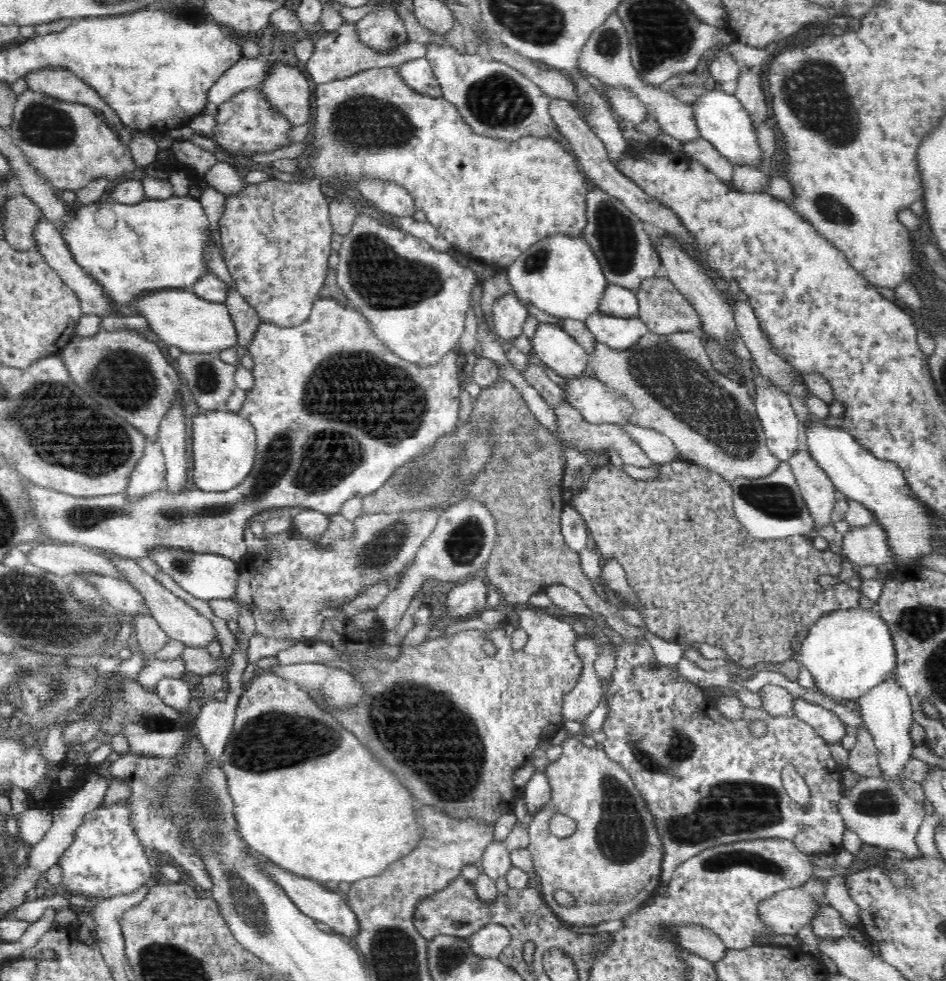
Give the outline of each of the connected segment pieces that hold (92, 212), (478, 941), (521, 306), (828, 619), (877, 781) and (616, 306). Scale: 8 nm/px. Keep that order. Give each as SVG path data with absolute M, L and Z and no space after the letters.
M172 195L166 200L145 198L138 204L122 204L103 200L82 205L68 226L62 228L62 237L78 265L96 279L109 300L124 306L136 302L138 297L161 288L189 288L200 276L208 273L204 250L210 238L210 222L204 206L192 196Z
M492 923L469 936L470 949L482 958L497 959L511 941L510 931L502 924Z
M510 293L499 297L492 307L496 336L505 341L514 341L523 334L523 326L528 315L527 306L516 297L516 294Z
M876 606L872 608L857 607L837 610L822 615L808 630L806 638L801 641L800 654L796 656L801 666L812 672L812 678L816 687L824 694L832 698L846 698L856 700L864 696L874 686L886 682L890 674L894 673L896 662L896 651L892 635L888 625L879 615Z
M862 777L862 781L854 784L851 791L841 792L840 804L838 804L838 813L842 814L845 828L849 828L852 832L856 832L862 843L884 849L900 851L909 857L924 857L915 839L917 832L927 816L923 810L923 806L909 798L905 794L902 786L890 781L882 780L882 777Z
M609 284L601 298L599 311L622 319L638 317L639 305L635 290Z

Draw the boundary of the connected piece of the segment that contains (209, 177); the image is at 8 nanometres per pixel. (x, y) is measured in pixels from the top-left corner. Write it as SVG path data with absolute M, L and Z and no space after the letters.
M218 161L201 177L204 182L213 186L218 192L222 192L226 197L230 197L236 192L242 192L242 188L249 185L244 176L240 175L240 170L225 161Z

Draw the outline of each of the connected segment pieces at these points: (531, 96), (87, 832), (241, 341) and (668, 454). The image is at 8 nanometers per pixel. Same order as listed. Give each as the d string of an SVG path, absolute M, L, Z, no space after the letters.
M436 41L425 45L425 57L437 78L440 95L457 108L462 120L474 132L509 141L522 136L548 136L556 141L560 138L547 110L552 99L519 70L487 58L485 54L460 54L453 46L437 44Z
M120 800L110 806L100 806L84 816L84 822L77 826L76 836L71 844L64 850L57 864L62 868L61 883L66 890L73 894L88 894L100 898L112 898L118 894L130 894L144 886L152 878L152 866L146 857L145 849L135 835L134 827L130 827L131 809L127 808L125 800Z
M229 287L228 290L229 294L224 304L229 309L231 320L238 334L236 346L242 352L254 339L255 333L263 321L259 319L255 309L246 303L245 298L236 289Z
M632 423L620 426L620 429L622 428L626 428L626 433L632 436L634 442L638 443L654 464L681 461L672 442L660 432L642 426L635 426Z

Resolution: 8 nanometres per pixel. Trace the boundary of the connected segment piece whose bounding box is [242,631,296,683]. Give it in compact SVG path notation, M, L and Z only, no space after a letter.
M254 631L254 636L248 639L248 662L242 674L242 683L252 680L260 672L256 666L260 658L276 656L278 652L287 650L295 644L296 642L292 642L287 638L276 640L276 638L268 638L268 636L262 636L262 634Z

